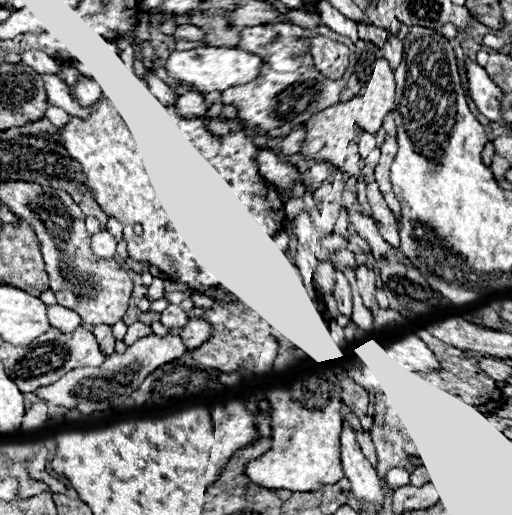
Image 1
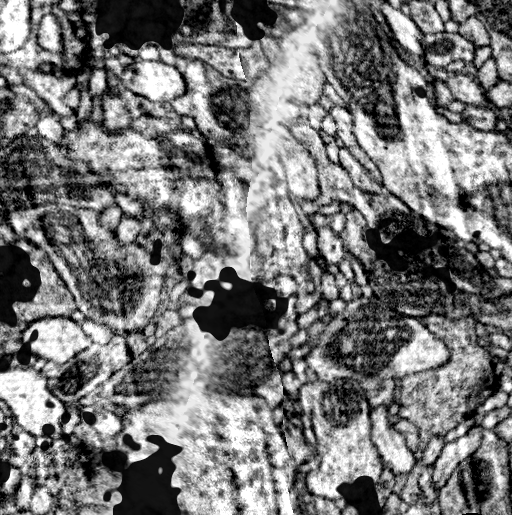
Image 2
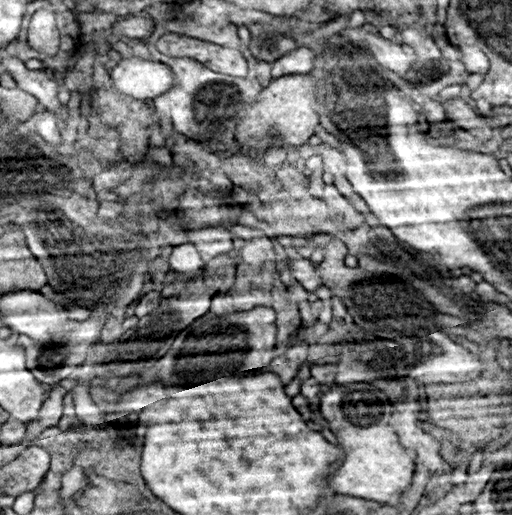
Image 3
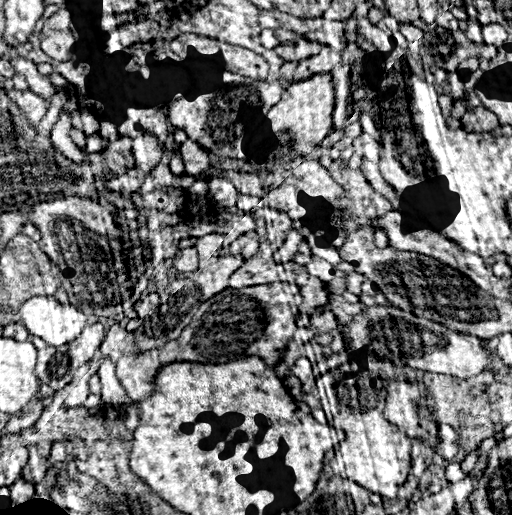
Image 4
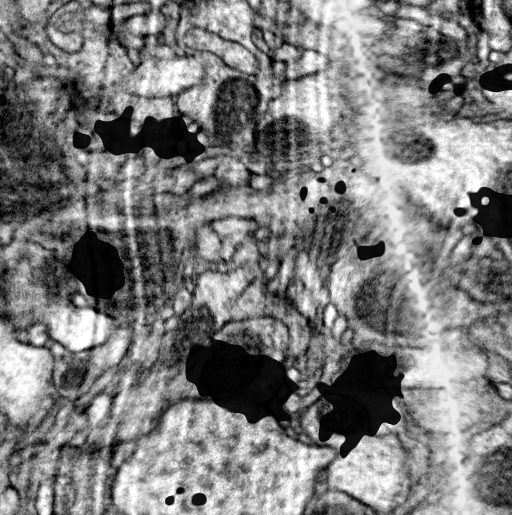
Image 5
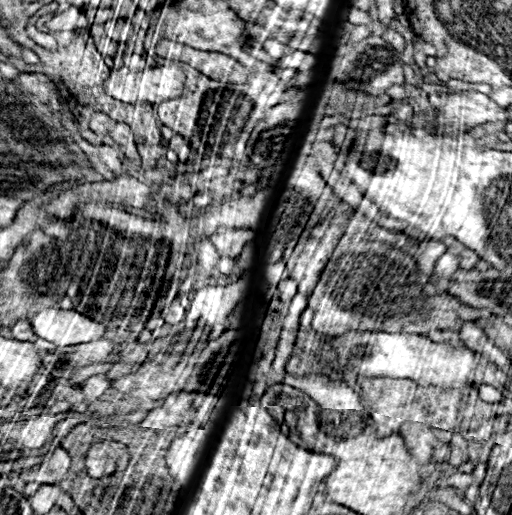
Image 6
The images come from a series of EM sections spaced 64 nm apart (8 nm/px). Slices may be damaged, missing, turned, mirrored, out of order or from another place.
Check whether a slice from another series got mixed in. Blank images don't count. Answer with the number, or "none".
none

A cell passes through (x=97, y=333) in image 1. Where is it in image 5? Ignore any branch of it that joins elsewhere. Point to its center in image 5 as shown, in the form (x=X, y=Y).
(x=146, y=352)

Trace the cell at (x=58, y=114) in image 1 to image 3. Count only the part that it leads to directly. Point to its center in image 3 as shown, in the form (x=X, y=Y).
(x=47, y=128)

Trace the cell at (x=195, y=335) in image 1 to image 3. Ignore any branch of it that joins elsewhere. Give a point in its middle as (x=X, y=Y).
(x=220, y=273)

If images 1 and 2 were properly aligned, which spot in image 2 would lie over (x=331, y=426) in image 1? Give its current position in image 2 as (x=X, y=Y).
(x=363, y=432)

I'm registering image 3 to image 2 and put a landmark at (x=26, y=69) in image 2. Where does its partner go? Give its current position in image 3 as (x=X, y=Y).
(x=16, y=65)

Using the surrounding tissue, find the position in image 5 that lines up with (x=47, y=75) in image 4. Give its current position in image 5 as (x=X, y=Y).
(x=56, y=68)

